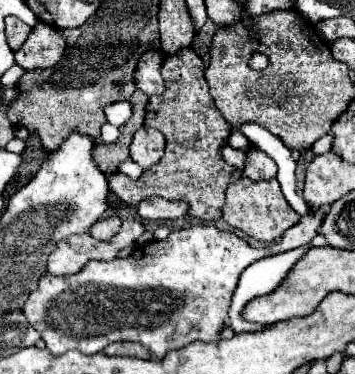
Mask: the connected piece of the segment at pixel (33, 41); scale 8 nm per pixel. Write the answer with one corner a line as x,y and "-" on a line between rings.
38,22
20,50
16,50
16,62
24,70
32,68
50,68
54,66
64,52
64,38
48,24

